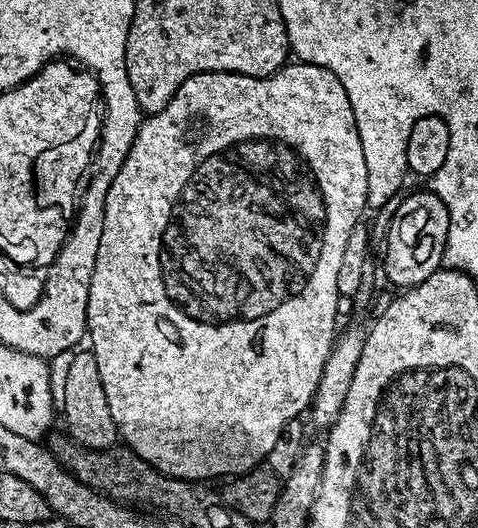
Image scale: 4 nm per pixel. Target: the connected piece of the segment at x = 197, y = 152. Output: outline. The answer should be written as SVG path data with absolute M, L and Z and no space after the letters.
M288 63L283 68L270 73L267 77L250 77L240 73L198 73L181 87L177 87L177 95L169 99L169 107L160 113L144 116L139 124L137 139L133 139L133 147L129 147L129 155L125 155L125 163L121 163L121 171L117 171L117 179L113 179L113 187L109 187L109 195L105 195L105 227L101 231L101 247L97 247L97 261L93 263L93 283L89 283L89 307L87 308L87 337L91 345L89 352L97 359L97 371L101 374L101 387L105 387L105 400L109 403L109 415L113 415L113 423L119 429L122 444L132 449L145 463L149 463L157 472L167 473L171 477L180 477L186 481L206 482L206 477L230 478L232 475L248 473L269 451L273 451L273 443L281 439L285 427L290 421L302 418L308 412L317 383L321 379L321 371L325 367L325 359L329 359L329 351L335 344L337 336L337 271L341 271L341 255L345 255L345 243L349 243L349 231L360 224L363 209L367 204L367 172L365 171L365 151L361 151L361 139L357 135L357 119L353 119L353 107L349 107L349 95L345 95L345 87L341 87L341 79L333 75L325 67Z

